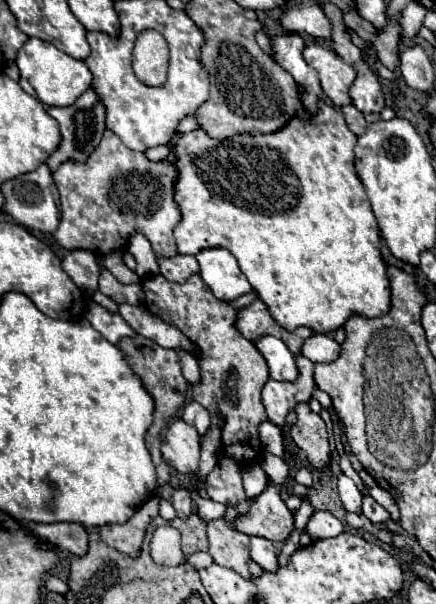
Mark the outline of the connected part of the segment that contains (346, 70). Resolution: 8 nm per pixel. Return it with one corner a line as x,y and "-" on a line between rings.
310,44
304,48
304,60
318,72
324,94
336,106
350,104
348,88
356,78
356,70
346,64
338,54
322,44

